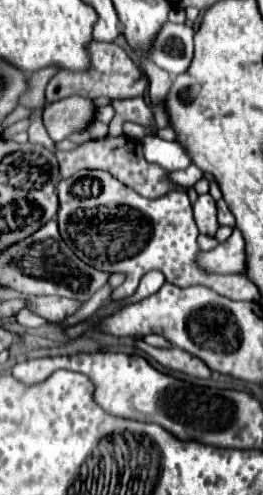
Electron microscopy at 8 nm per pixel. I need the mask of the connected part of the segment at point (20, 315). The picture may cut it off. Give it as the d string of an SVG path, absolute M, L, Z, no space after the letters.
M23 308L21 312L17 312L17 322L21 324L21 326L25 326L25 328L39 328L39 326L43 326L45 324L45 320L41 318L41 316L37 316L37 314L33 314L33 312L29 312L27 308Z

